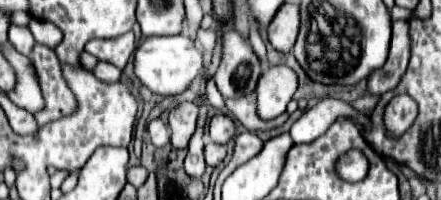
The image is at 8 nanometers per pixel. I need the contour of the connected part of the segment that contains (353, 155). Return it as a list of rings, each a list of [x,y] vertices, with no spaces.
[[[351,149],[336,162],[336,172],[346,182],[358,182],[367,175],[369,162],[365,155],[356,149]]]

